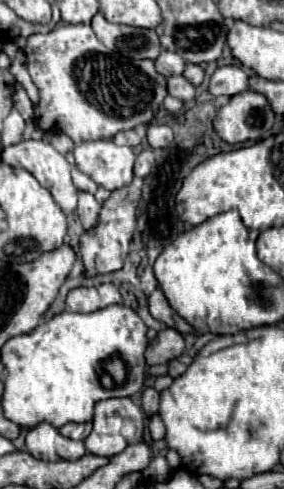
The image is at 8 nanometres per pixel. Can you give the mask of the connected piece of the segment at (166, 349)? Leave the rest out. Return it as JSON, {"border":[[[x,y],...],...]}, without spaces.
{"border":[[[165,328],[155,336],[155,340],[149,342],[149,346],[145,350],[147,366],[169,364],[171,358],[177,358],[183,354],[183,348],[185,348],[183,336],[173,328]]]}

